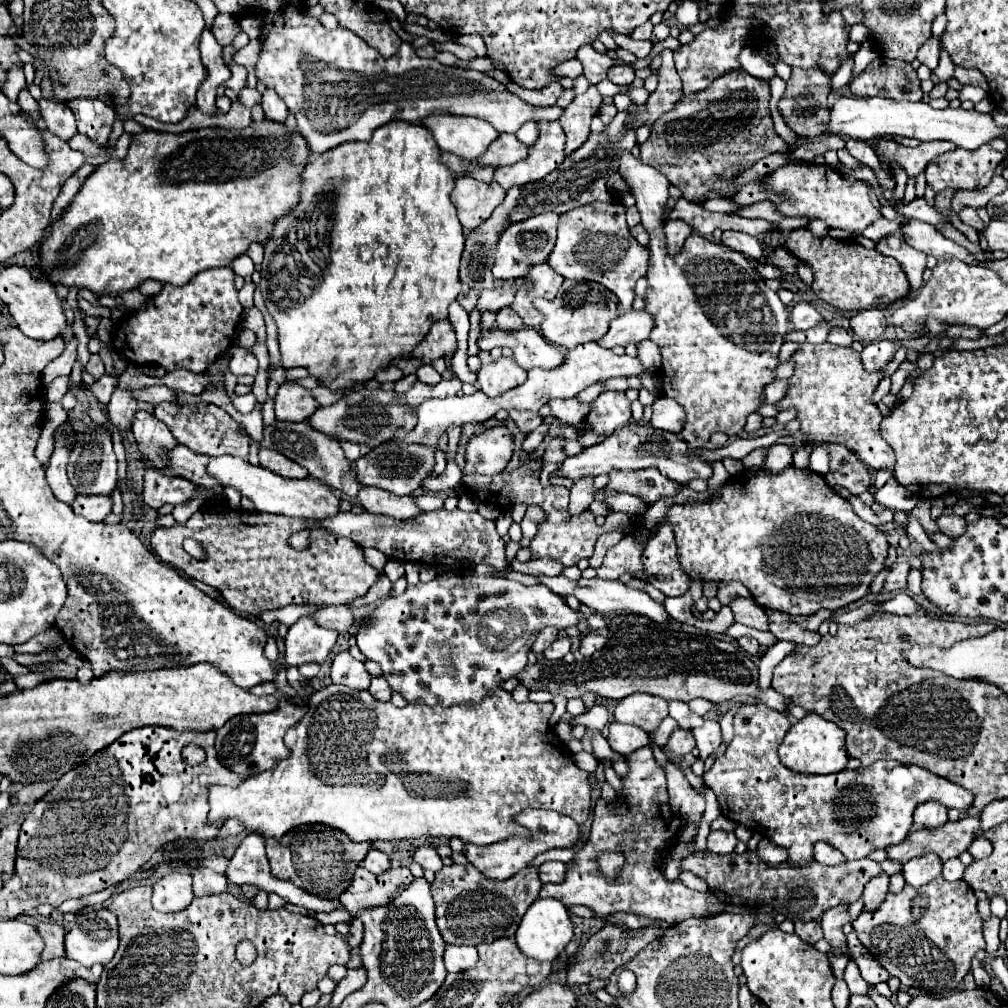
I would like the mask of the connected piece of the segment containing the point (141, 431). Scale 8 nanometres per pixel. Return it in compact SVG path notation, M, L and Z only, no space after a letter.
M138 411L132 425L132 433L146 465L150 469L166 469L168 451L176 445L176 439L172 437L170 429L152 413Z

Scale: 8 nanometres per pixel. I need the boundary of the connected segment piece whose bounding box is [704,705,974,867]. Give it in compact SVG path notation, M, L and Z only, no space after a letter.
M764 705L740 707L734 715L734 741L728 745L726 753L718 757L714 765L704 773L704 785L714 791L724 817L748 827L750 831L760 831L764 837L784 847L788 851L788 861L794 867L804 867L814 859L812 847L820 839L832 847L840 847L846 859L864 859L876 849L886 849L890 845L902 843L912 827L912 811L916 805L928 799L942 801L948 809L960 811L966 811L972 805L974 795L964 787L916 765L896 761L876 761L870 767L860 767L856 771L844 769L830 775L794 773L778 759L778 745L788 733L788 727L790 721L786 713L768 709Z

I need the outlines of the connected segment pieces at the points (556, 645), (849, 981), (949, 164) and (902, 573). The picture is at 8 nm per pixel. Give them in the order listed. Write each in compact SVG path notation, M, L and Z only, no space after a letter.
M558 637L558 639L544 651L544 657L550 659L550 661L556 661L556 659L562 659L568 651L570 651L570 637Z
M852 961L848 963L848 967L846 967L846 971L844 971L844 981L846 981L846 985L848 985L850 993L866 995L866 991L868 991L868 983L862 979L862 975L860 975L858 967L856 967Z
M984 145L976 151L954 149L950 153L936 157L928 165L926 181L934 189L934 193L940 193L944 189L956 191L984 189L990 183L994 169L1004 159L1006 155L994 151L990 145Z
M896 563L896 565L888 571L888 577L886 577L884 587L882 587L880 593L892 593L892 591L906 589L908 571L910 571L910 565L908 565L908 563Z

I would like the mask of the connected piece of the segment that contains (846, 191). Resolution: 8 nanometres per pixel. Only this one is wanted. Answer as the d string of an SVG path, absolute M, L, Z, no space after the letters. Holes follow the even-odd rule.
M788 163L772 171L768 177L770 177L770 185L766 185L766 189L782 199L782 203L776 207L784 215L808 215L810 219L826 221L830 229L842 229L848 233L862 233L872 221L882 217L878 207L874 207L868 197L868 185L864 181L854 181L852 185L848 185L844 177L830 165ZM782 193L794 197L794 205L788 203L782 197Z

